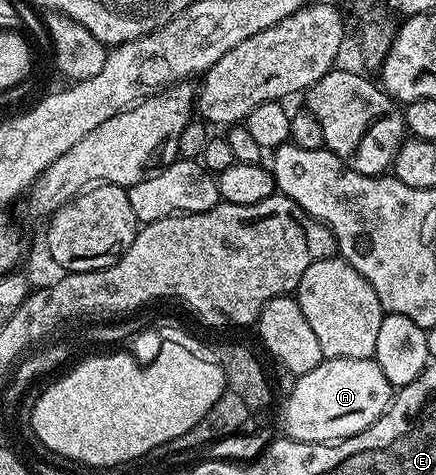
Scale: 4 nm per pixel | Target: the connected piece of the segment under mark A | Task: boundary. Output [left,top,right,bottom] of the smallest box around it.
[283,357,394,445]

